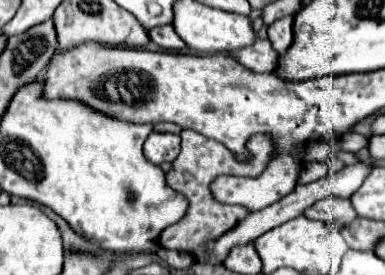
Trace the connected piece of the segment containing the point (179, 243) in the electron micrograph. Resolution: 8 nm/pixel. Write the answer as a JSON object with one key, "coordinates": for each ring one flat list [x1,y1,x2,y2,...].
{"coordinates":[[183,129,181,131,181,153,179,157,171,163,171,169,167,171,167,185,181,193,189,207,183,215,181,221,169,225,163,229,159,235,159,245,165,249,175,249,175,251,185,251,185,253,203,253,203,245,215,237,221,237,227,233,227,229,233,229,243,217,247,217,247,211,243,207,233,207,233,205,219,205,209,191,209,183,219,177,219,175,247,175,247,177,257,177,261,175,261,157,273,157,275,155,275,145,271,141,271,135,257,133,247,141,247,149,253,153,253,159,249,163,239,163,235,161,233,153,223,147,219,141,207,139,197,131]]}

